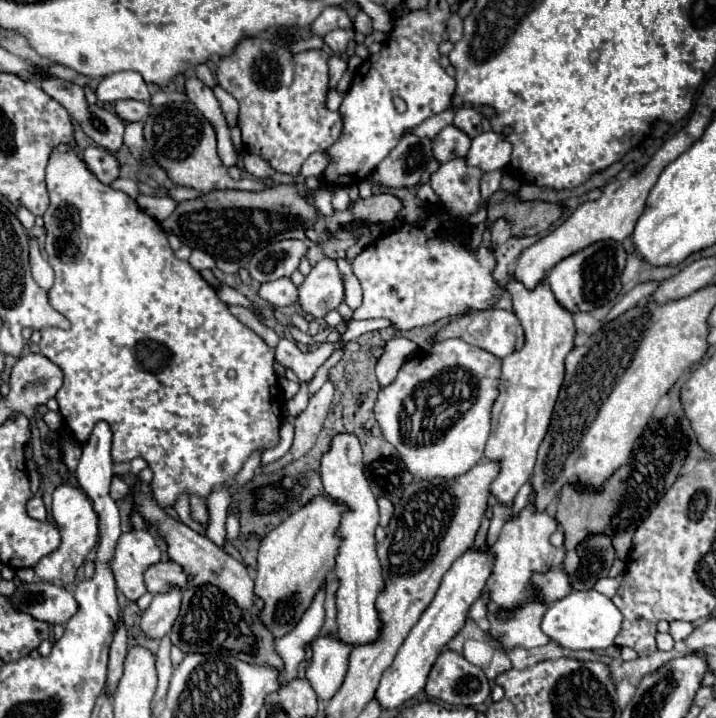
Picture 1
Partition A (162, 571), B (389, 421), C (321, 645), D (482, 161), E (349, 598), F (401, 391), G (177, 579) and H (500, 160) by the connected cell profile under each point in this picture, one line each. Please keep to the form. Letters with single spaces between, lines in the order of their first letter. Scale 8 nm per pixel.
A G
B F
C
D H
E

